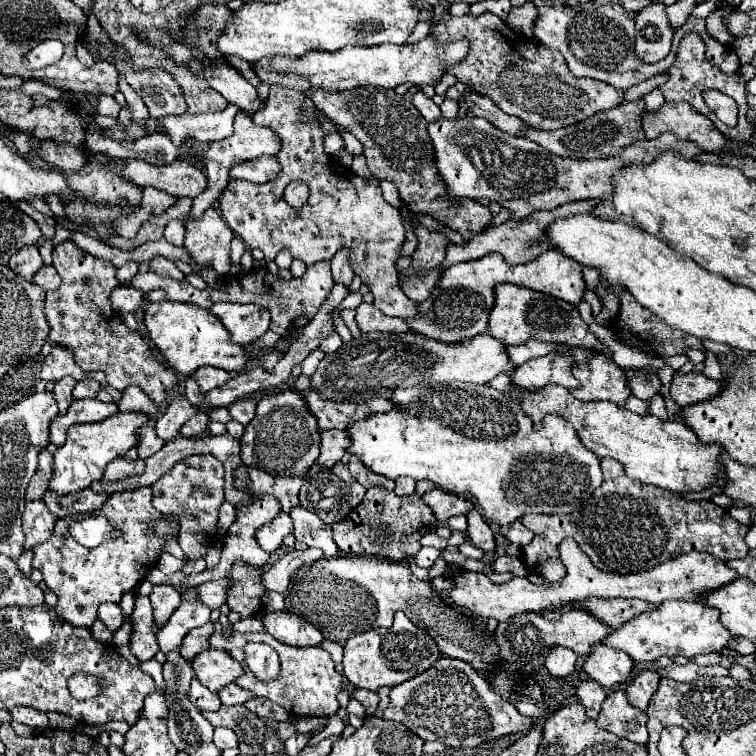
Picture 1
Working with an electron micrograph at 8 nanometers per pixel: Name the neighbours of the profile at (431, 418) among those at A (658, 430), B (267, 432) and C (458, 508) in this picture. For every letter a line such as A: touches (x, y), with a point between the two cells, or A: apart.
A: touches (556, 415)
B: apart
C: touches (457, 495)

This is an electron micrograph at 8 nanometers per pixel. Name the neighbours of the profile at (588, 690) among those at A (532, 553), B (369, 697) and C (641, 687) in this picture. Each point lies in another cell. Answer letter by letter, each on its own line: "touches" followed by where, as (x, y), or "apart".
A: apart
B: apart
C: apart

